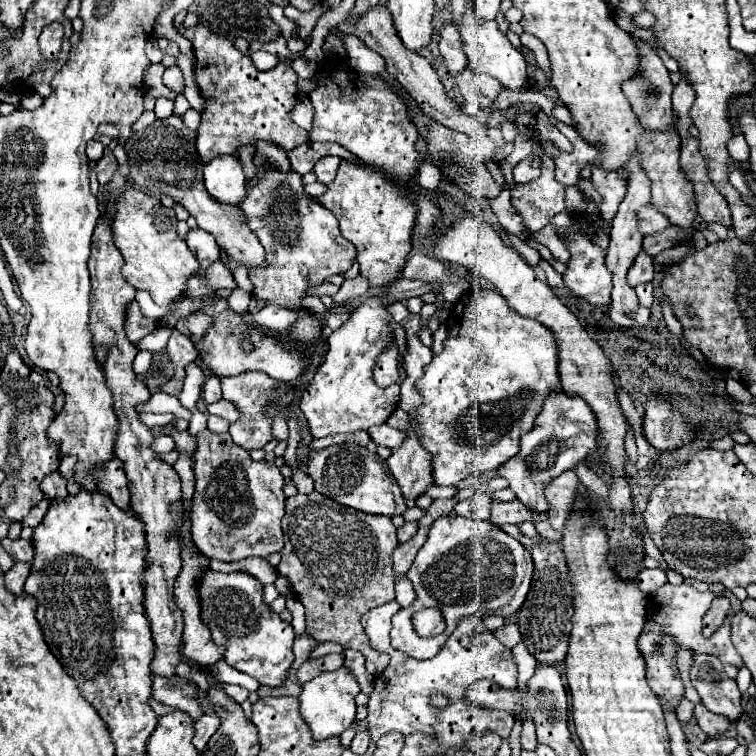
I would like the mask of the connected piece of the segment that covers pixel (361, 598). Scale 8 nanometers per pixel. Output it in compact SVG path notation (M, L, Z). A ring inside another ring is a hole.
M319 492L295 494L285 500L283 534L285 546L277 572L289 580L295 598L305 606L307 634L317 642L335 642L359 650L367 658L369 674L383 672L389 654L369 646L359 620L371 608L395 600L391 556L397 548L397 536L391 518L357 512Z

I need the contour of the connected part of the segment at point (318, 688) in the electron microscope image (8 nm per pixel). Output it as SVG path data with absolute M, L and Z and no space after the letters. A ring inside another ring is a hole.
M341 666L335 672L323 672L321 676L303 684L303 692L299 696L303 722L311 728L315 740L327 740L331 736L341 736L355 722L355 696L359 694L359 684L353 674Z

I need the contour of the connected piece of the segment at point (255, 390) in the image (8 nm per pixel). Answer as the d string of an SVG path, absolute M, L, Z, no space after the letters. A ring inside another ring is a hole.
M247 370L247 372L241 372L239 376L229 376L229 378L219 376L219 380L221 380L221 388L223 388L223 398L229 400L241 412L241 418L237 422L233 422L229 428L233 442L239 444L241 448L245 448L247 452L251 452L255 448L263 448L267 442L273 440L273 434L271 434L273 420L269 418L267 408L275 400L275 390L279 388L279 382L259 370Z

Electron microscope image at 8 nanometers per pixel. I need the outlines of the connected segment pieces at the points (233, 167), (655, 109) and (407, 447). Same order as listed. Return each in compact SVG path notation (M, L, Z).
M217 156L205 166L205 188L221 204L239 206L247 196L245 174L235 156Z
M635 40L635 44L641 50L641 72L635 80L629 80L623 84L623 92L625 92L627 100L631 102L635 114L639 116L641 124L647 130L667 130L669 124L673 124L673 110L671 110L673 84L669 80L669 72L665 68L665 64L661 62L661 58L649 46L645 46L641 40Z
M411 424L405 442L393 450L391 458L387 460L389 470L397 480L405 500L415 500L417 496L425 494L427 486L433 482L431 454L421 446L415 430L417 428Z

